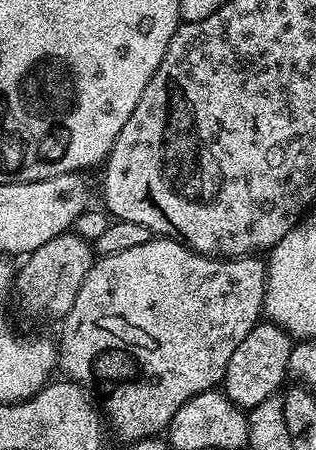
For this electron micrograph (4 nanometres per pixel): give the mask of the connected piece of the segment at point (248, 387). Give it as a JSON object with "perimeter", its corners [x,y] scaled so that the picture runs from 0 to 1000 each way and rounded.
{"perimeter":[[[823,711],[794,731],[788,747],[775,747],[763,764],[750,764],[725,809],[712,809],[699,862],[718,884],[772,911],[791,911],[839,887],[867,882],[899,856],[899,840],[905,847],[924,767],[921,744],[896,736],[873,716]]]}

